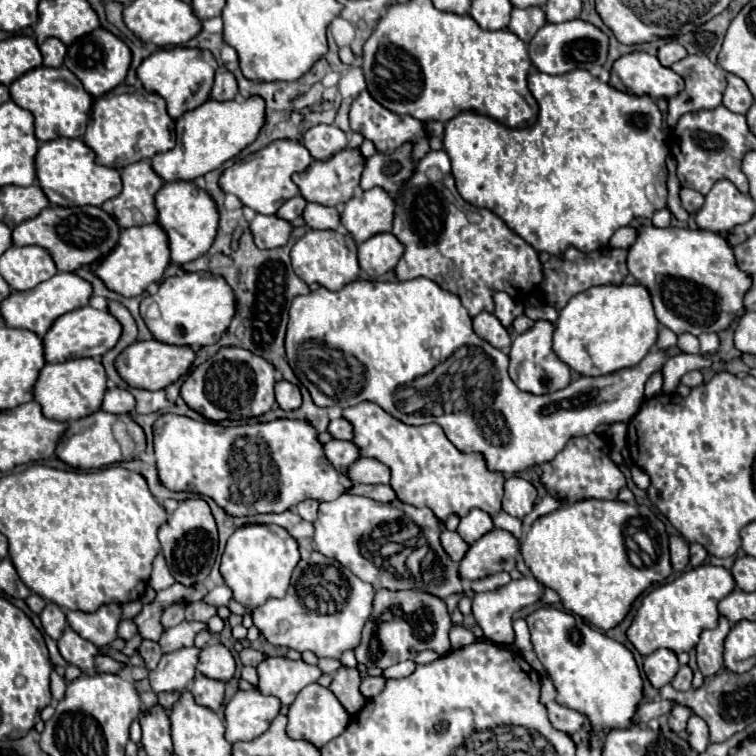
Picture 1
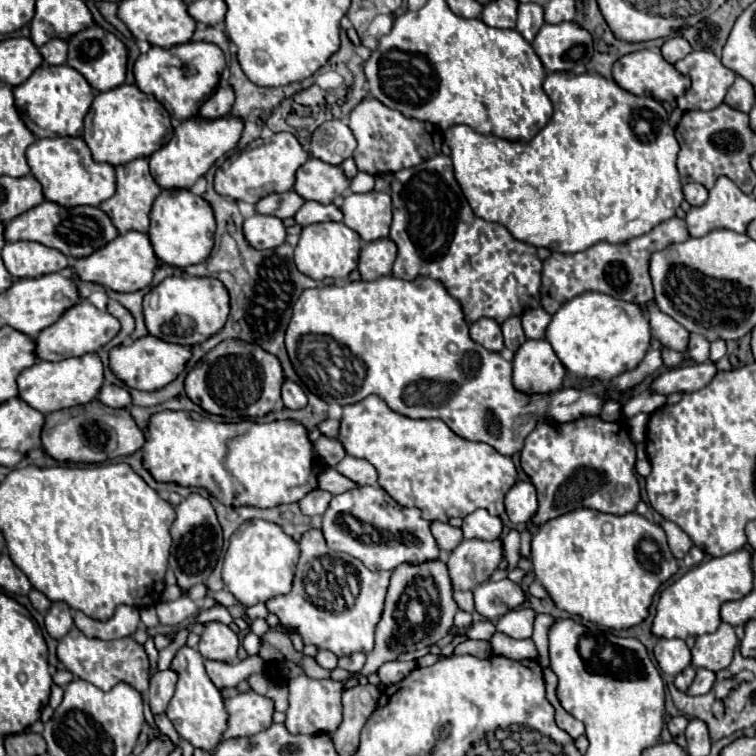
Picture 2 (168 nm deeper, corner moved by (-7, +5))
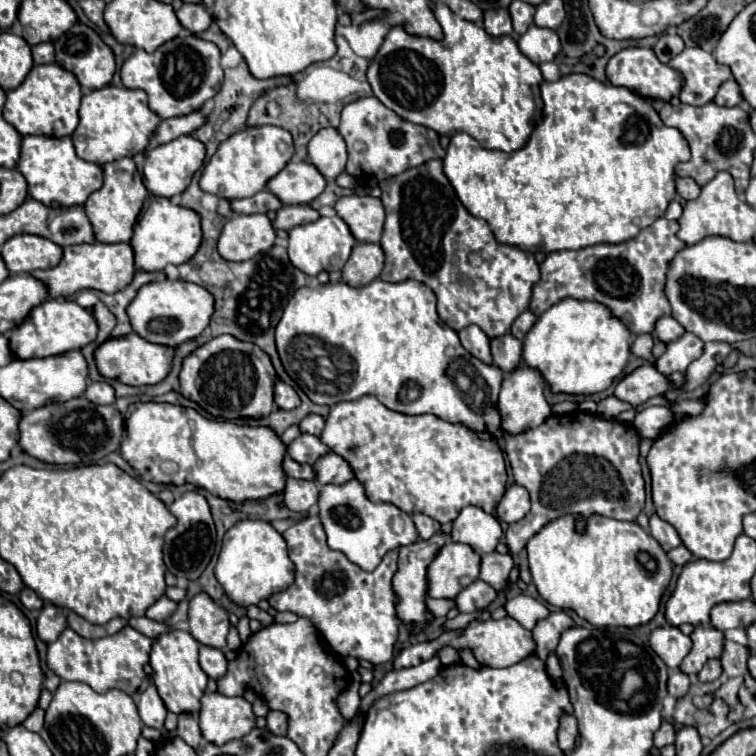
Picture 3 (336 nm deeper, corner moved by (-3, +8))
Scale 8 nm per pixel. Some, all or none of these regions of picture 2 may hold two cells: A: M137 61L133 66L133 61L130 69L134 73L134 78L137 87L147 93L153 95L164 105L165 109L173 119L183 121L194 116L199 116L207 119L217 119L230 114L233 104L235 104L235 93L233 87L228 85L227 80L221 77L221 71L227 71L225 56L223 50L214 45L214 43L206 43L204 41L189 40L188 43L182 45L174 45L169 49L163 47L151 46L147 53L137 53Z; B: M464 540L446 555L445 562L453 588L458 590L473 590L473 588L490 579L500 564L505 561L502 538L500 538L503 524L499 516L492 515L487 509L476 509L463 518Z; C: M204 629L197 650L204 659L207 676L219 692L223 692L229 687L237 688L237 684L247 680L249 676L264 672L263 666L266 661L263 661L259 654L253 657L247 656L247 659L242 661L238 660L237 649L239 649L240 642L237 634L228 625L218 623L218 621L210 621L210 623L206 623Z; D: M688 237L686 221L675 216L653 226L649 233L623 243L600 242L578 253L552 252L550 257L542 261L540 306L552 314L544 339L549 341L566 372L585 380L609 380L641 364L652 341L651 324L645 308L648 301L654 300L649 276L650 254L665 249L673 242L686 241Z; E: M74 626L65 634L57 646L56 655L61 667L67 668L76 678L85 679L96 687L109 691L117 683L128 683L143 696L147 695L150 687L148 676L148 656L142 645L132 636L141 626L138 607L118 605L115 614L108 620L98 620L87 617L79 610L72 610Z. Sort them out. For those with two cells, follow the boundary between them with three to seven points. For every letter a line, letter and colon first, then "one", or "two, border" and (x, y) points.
A: two, border (221, 80), (212, 94), (198, 109), (197, 114)
B: two, border (499, 538), (493, 540), (478, 539), (476, 537), (464, 539)
C: two, border (204, 660), (222, 660), (224, 662), (238, 660)
D: two, border (644, 307), (636, 302), (622, 300), (605, 292), (588, 290), (573, 296), (552, 314)
E: two, border (74, 626), (87, 636), (103, 639), (131, 636)

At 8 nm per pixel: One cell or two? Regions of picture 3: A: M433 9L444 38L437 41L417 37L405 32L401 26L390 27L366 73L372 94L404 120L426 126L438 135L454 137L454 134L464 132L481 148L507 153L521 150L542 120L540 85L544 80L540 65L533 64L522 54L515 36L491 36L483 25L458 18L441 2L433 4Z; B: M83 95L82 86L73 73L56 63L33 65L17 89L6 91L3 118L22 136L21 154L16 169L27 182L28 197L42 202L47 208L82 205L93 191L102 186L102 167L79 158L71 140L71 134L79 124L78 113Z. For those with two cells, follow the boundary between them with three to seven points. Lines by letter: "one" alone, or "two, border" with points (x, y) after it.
A: one
B: two, border (22, 137), (27, 134), (70, 137)

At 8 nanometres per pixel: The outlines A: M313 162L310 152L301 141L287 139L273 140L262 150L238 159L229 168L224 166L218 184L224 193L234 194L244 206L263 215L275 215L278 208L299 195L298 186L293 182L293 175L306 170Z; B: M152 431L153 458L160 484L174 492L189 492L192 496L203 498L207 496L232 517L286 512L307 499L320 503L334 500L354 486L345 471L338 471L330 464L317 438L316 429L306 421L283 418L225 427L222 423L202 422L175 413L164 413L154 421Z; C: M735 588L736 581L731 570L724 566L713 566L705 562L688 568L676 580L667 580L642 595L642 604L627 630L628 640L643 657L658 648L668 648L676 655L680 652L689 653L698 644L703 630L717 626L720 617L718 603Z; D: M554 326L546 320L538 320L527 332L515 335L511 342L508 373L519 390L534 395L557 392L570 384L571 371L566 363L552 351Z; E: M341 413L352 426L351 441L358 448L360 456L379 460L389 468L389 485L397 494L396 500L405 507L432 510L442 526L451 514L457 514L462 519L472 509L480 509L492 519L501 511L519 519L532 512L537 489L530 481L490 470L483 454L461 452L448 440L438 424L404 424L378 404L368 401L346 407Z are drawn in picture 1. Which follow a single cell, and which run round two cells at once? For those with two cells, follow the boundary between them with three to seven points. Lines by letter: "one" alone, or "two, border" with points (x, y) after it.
A: one
B: one
C: one
D: one
E: two, border (507, 476), (503, 483), (500, 501), (501, 510)

